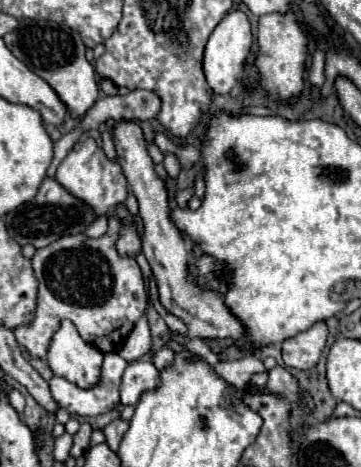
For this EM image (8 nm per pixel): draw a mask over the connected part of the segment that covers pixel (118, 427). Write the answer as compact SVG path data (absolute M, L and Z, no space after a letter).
M114 419L112 423L108 423L106 427L104 427L104 435L106 435L106 443L110 445L110 449L112 451L118 451L118 445L120 445L120 441L122 441L122 437L124 437L124 433L128 431L128 427L130 427L130 421L124 421L124 419Z

